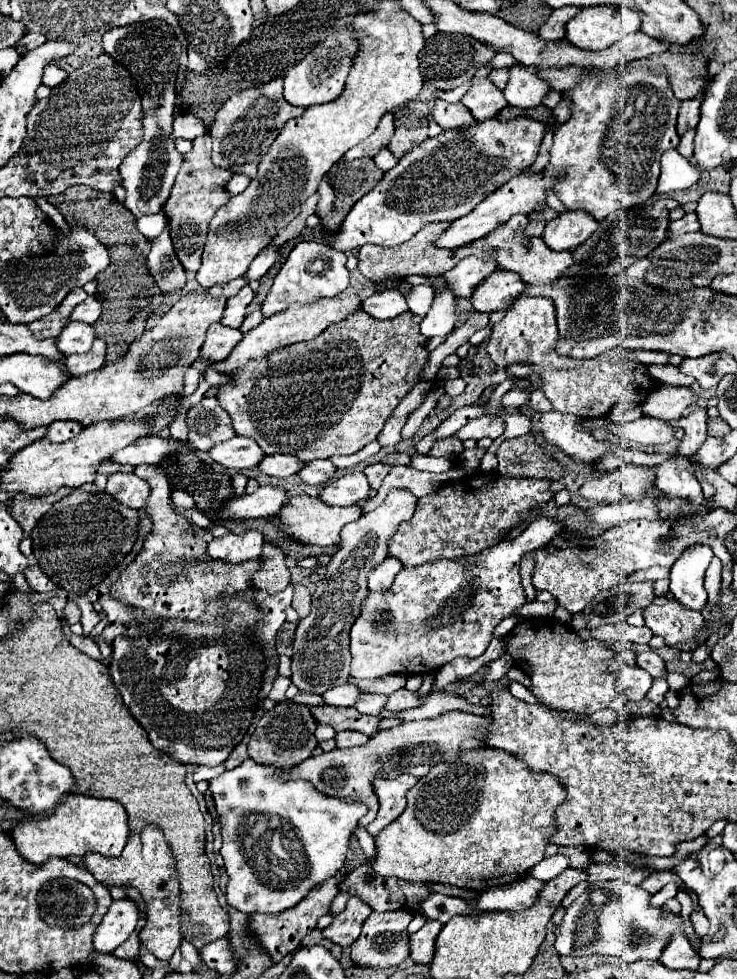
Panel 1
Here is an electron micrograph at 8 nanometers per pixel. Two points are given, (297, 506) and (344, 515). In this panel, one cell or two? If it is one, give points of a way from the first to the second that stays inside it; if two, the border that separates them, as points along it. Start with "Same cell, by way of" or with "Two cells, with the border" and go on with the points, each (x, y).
Same cell, by way of (321, 515)

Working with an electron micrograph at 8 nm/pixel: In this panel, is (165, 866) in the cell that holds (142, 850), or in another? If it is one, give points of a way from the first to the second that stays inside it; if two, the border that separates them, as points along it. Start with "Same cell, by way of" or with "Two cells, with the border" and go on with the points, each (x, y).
Same cell, by way of (151, 863)

